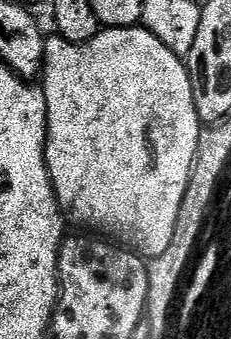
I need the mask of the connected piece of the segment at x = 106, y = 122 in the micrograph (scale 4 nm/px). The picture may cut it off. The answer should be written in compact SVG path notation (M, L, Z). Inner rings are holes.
M104 27L101 28L98 35L94 35L94 39L77 45L59 35L49 36L44 43L43 77L42 88L48 108L48 142L44 148L44 154L48 164L48 174L56 192L56 202L60 204L61 213L69 222L77 221L78 224L88 228L85 230L107 235L109 238L131 247L145 259L154 259L158 255L162 255L162 251L166 251L166 247L170 247L170 239L174 239L178 211L182 207L182 199L186 195L186 187L190 183L190 175L196 162L196 152L202 132L202 122L194 103L192 76L188 74L185 58L174 55L174 51L170 51L170 47L166 47L166 43L162 43L162 39L158 39L158 35L154 35L146 28L110 29Z

